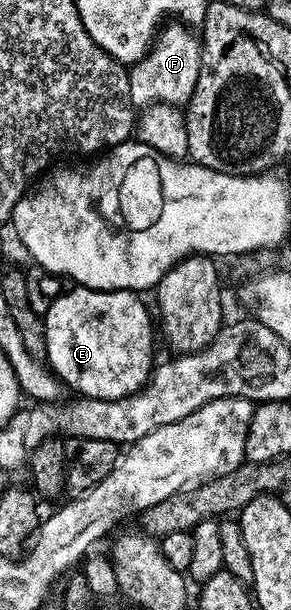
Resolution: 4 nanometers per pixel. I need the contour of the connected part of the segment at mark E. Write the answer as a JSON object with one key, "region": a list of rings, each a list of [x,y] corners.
{"region":[[[76,285],[58,296],[50,306],[49,311],[42,316],[44,332],[46,333],[46,349],[48,350],[47,362],[67,386],[69,383],[76,390],[75,394],[77,396],[86,399],[121,399],[127,395],[133,395],[148,382],[148,377],[154,370],[154,362],[152,363],[152,323],[154,327],[154,319],[153,316],[152,319],[148,316],[148,307],[140,299],[143,298],[135,291],[95,291],[89,287]]]}

